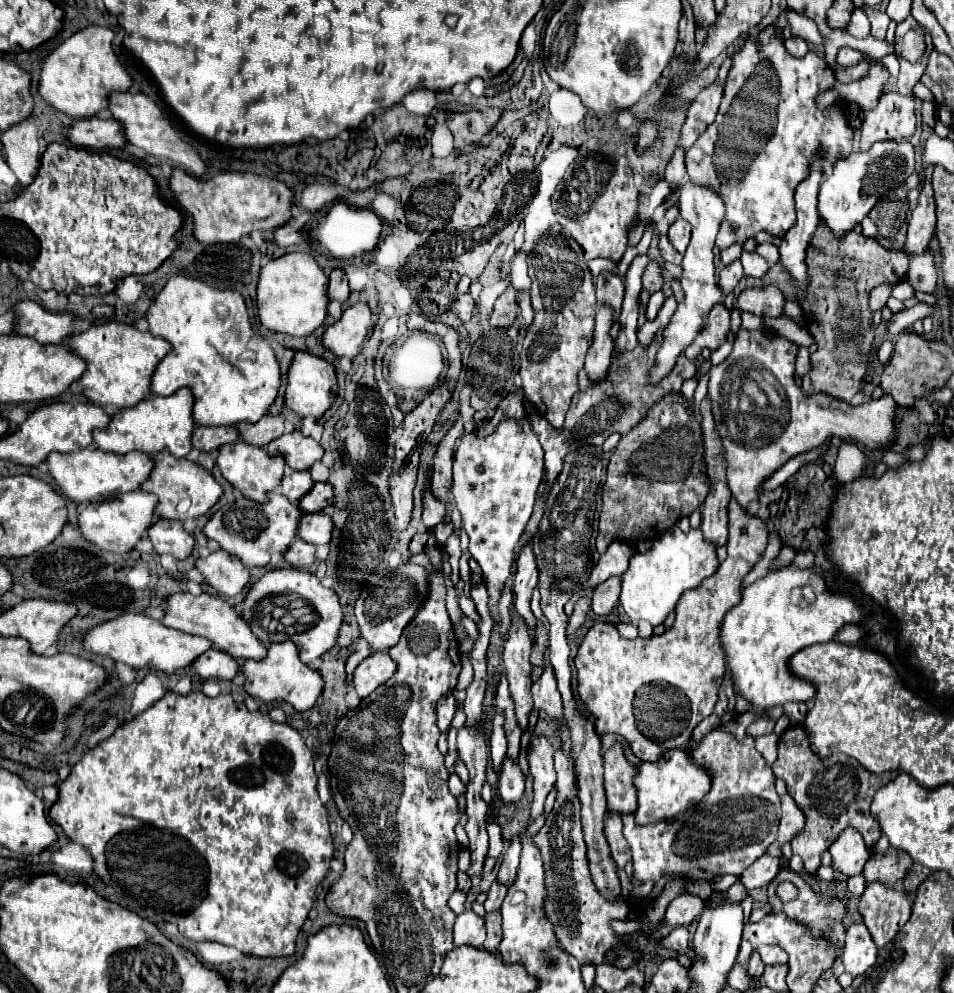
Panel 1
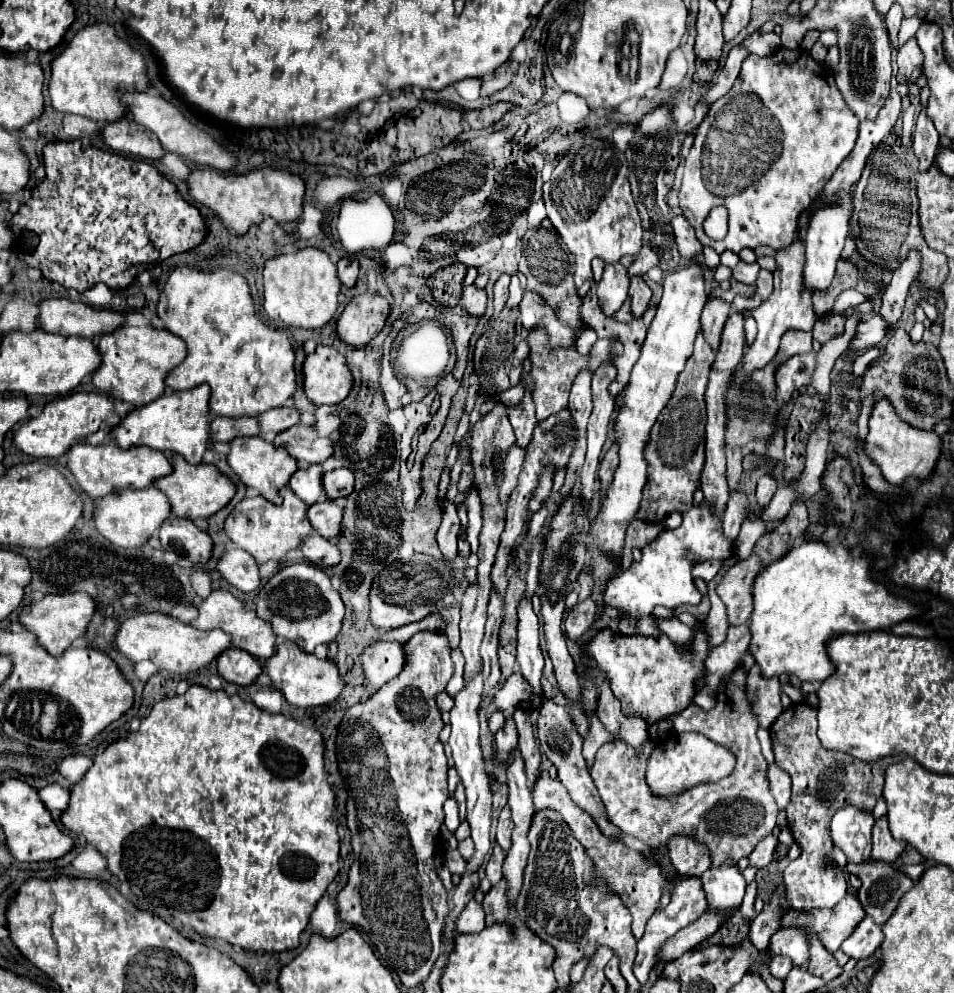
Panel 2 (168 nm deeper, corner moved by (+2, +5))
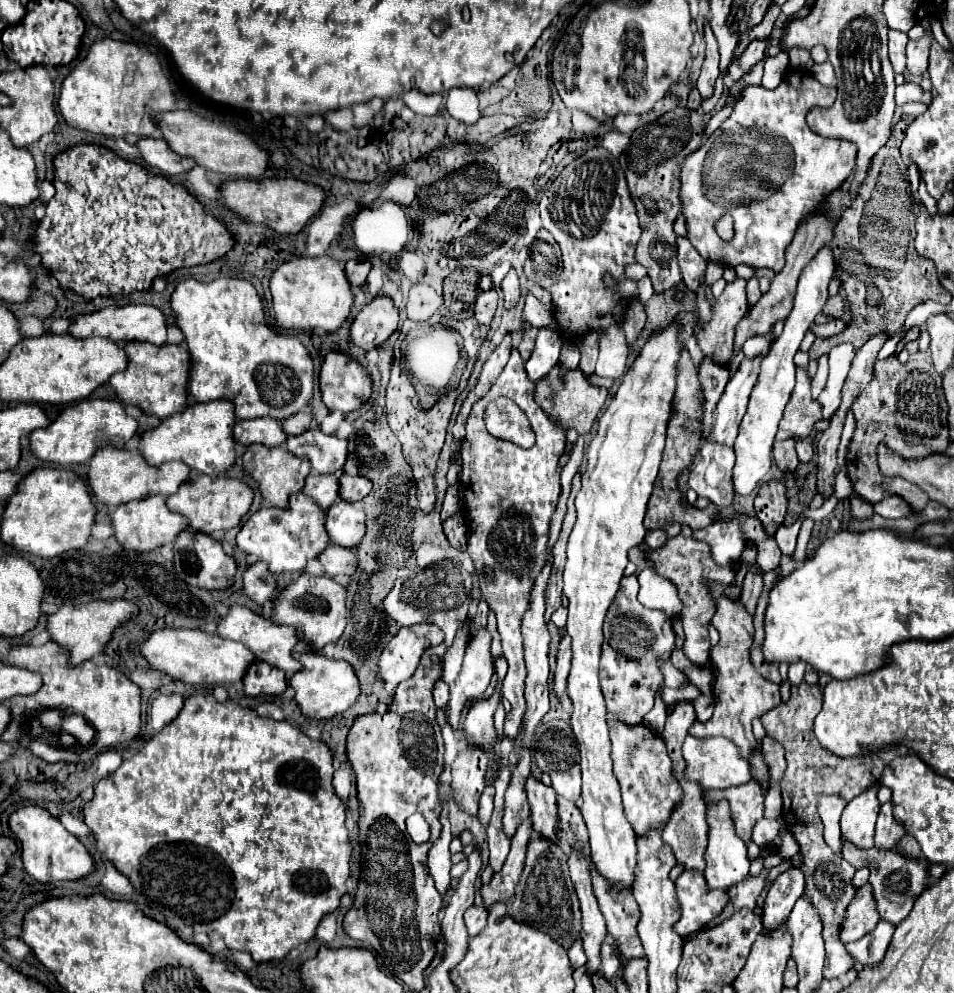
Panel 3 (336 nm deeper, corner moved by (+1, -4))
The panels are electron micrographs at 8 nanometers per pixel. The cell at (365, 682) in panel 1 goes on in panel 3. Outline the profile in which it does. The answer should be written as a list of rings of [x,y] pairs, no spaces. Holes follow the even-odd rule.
[[[419,623],[419,625],[411,625],[411,627],[401,627],[399,633],[389,641],[389,645],[385,647],[385,651],[381,653],[381,659],[379,659],[379,675],[381,679],[387,683],[387,685],[399,685],[403,679],[409,679],[419,661],[421,661],[421,655],[427,647],[431,645],[439,645],[445,641],[445,635],[443,631],[437,627],[437,625],[431,625],[431,623]]]

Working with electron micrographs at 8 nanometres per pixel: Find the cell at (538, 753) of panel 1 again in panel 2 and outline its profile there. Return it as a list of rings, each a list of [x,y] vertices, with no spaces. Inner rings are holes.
[[[542,770],[532,786],[532,796],[534,796],[534,808],[540,810],[540,808],[552,808],[556,810],[564,822],[568,822],[568,826],[572,828],[574,832],[574,838],[578,838],[578,842],[582,842],[582,846],[586,848],[588,856],[592,858],[592,862],[596,864],[596,870],[606,876],[608,880],[608,886],[622,898],[622,902],[626,904],[626,908],[630,910],[634,922],[632,922],[632,932],[636,938],[642,938],[644,934],[644,926],[648,922],[648,918],[654,914],[654,910],[658,908],[658,902],[660,902],[660,896],[664,894],[664,888],[670,888],[674,890],[674,886],[680,882],[680,878],[686,878],[686,876],[662,876],[662,870],[660,866],[652,864],[648,858],[644,858],[642,852],[636,852],[636,850],[626,850],[626,846],[622,846],[622,842],[610,842],[608,838],[602,836],[602,832],[598,830],[596,822],[592,820],[590,814],[586,814],[572,798],[570,794],[566,794],[566,788],[552,780],[548,776],[546,770]]]

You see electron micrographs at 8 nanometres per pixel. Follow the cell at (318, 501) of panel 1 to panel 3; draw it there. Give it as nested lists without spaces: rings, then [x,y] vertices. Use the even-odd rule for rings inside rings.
[[[343,475],[341,477],[341,499],[355,503],[367,497],[371,491],[371,481],[363,475]]]

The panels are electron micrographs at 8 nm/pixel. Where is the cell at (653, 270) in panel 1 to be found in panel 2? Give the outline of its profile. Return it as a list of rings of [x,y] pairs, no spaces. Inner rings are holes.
[[[642,276],[630,278],[630,296],[632,296],[632,314],[636,318],[640,318],[644,314],[644,310],[648,308],[650,296],[652,296],[652,290]]]

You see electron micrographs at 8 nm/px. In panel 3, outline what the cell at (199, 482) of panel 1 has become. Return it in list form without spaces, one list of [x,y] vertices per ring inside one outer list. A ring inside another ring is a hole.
[[[199,475],[195,479],[191,479],[189,483],[181,485],[179,491],[171,497],[167,497],[167,507],[171,511],[177,511],[181,515],[185,515],[191,523],[191,527],[195,527],[197,531],[203,533],[213,533],[213,531],[227,531],[233,529],[241,523],[241,519],[247,515],[249,507],[253,503],[253,489],[239,481],[239,479],[231,479],[231,477],[209,477],[209,475]]]

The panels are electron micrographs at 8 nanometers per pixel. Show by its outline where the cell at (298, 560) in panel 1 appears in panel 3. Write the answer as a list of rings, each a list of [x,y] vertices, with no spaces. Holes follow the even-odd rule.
[[[331,545],[327,547],[321,555],[319,555],[319,561],[323,563],[325,571],[329,577],[335,577],[335,575],[353,575],[359,567],[359,557],[353,549],[347,549],[347,547],[339,547],[339,545]]]

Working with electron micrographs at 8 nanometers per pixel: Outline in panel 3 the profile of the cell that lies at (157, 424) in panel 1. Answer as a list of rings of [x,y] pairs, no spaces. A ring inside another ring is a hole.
[[[207,401],[189,405],[183,413],[165,419],[157,429],[147,431],[141,437],[143,457],[151,465],[161,465],[165,461],[185,461],[193,471],[203,475],[221,475],[235,465],[235,413],[231,401]]]

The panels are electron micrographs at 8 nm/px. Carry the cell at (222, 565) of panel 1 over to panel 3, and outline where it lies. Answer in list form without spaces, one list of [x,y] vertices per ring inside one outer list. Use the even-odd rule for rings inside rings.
[[[255,563],[251,565],[243,575],[243,593],[251,597],[255,603],[263,605],[265,601],[271,601],[277,593],[277,577],[269,571],[267,563]]]

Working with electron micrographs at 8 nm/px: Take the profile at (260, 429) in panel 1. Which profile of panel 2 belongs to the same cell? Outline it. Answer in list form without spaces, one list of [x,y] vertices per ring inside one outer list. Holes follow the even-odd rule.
[[[280,406],[278,410],[268,410],[266,414],[258,416],[260,422],[260,436],[276,436],[278,432],[298,424],[300,412],[294,406]]]

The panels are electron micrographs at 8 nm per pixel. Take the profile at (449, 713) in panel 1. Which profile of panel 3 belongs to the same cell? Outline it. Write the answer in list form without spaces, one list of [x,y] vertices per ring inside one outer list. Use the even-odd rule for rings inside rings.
[[[437,681],[435,687],[433,687],[433,699],[435,699],[435,705],[445,709],[447,703],[449,703],[449,685],[445,681]]]

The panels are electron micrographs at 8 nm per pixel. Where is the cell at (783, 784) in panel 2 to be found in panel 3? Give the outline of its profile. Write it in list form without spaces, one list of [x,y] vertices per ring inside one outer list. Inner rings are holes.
[[[763,737],[761,741],[761,749],[763,749],[763,757],[771,769],[771,783],[781,781],[783,771],[785,771],[785,751],[781,747],[779,741],[773,741],[771,737]]]

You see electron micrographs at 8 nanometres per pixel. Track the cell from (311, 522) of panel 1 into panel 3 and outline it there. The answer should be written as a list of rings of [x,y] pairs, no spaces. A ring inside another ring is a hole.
[[[337,501],[327,511],[327,531],[333,545],[355,547],[365,535],[365,511],[359,503]]]

